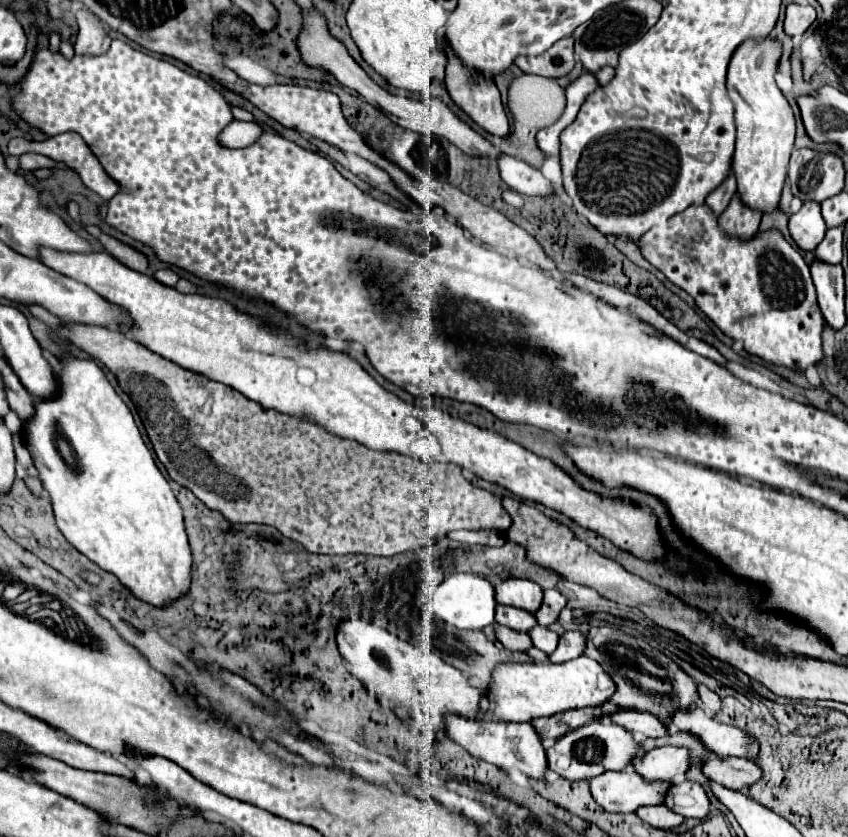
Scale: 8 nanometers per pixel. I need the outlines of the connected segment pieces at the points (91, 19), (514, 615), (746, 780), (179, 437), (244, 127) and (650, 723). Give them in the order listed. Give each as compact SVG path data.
M79 9L77 23L79 35L75 41L75 55L103 55L109 51L111 45L109 29L97 23L93 13L89 13L87 9Z
M497 605L495 611L495 621L501 625L507 625L515 631L529 631L533 625L537 625L533 613L525 611L525 609L517 609L517 607L509 607L509 605Z
M709 749L705 751L703 757L703 773L711 781L717 781L737 791L745 791L745 785L751 785L753 781L761 779L761 769L757 769L757 765L753 765L751 761L739 757L721 759L717 757L717 753Z
M69 323L69 331L71 331L71 343L81 347L83 351L87 351L91 357L99 359L101 363L105 363L109 367L111 373L115 373L119 387L131 397L133 405L137 407L137 413L147 429L147 435L153 443L153 449L159 457L159 461L165 465L169 477L173 481L177 481L179 485L187 487L197 499L201 499L209 509L217 509L225 515L225 519L233 521L233 523L263 523L263 525L271 525L277 527L285 537L291 537L293 541L301 543L307 551L311 553L327 553L327 555L347 555L347 553L363 553L363 555L379 555L379 557L391 557L397 553L405 553L405 551L413 551L419 547L427 547L443 537L447 537L451 531L457 529L489 529L489 531L499 531L505 533L509 531L509 527L513 525L509 513L503 509L501 499L485 489L475 487L471 481L465 479L463 471L457 465L447 465L447 471L443 469L441 475L435 473L429 465L425 465L423 461L415 461L397 453L381 453L381 451L373 451L367 449L365 445L357 443L357 441L349 441L349 439L341 439L325 429L321 429L319 425L307 423L307 421L297 421L297 417L289 417L283 413L277 413L275 409L265 409L261 407L257 401L247 399L245 395L241 395L239 391L235 391L233 387L221 385L217 381L211 381L207 377L201 377L189 369L179 367L177 363L149 351L145 345L137 343L135 339L129 339L127 335L123 335L117 329L105 329L105 327L93 327L93 325L77 325L77 323Z
M233 121L231 125L227 125L227 129L223 129L221 143L227 147L247 147L253 141L257 141L261 137L261 133L263 133L263 129L259 123Z
M621 709L621 711L609 715L607 719L599 719L599 721L601 723L611 721L615 725L621 725L623 729L627 729L629 733L633 733L637 737L663 737L663 735L667 735L665 727L651 713Z

